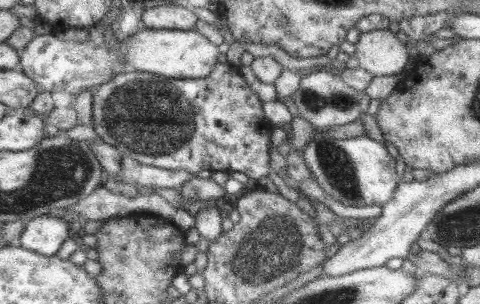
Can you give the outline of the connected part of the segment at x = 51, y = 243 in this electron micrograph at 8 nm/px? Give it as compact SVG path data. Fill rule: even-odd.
M59 213L40 215L27 221L19 243L24 248L46 256L58 254L64 240L75 236L73 224Z

